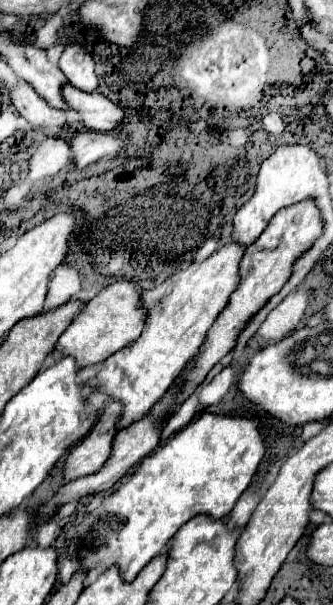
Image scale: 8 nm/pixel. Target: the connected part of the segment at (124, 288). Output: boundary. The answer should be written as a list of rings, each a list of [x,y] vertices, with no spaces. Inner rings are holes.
[[[119,280],[87,302],[87,308],[79,314],[79,318],[75,318],[75,322],[71,322],[71,326],[59,338],[57,350],[61,354],[75,356],[81,368],[103,362],[115,350],[121,350],[135,338],[139,338],[145,326],[145,316],[147,316],[147,310],[145,306],[141,306],[141,292],[137,290],[135,282]]]

